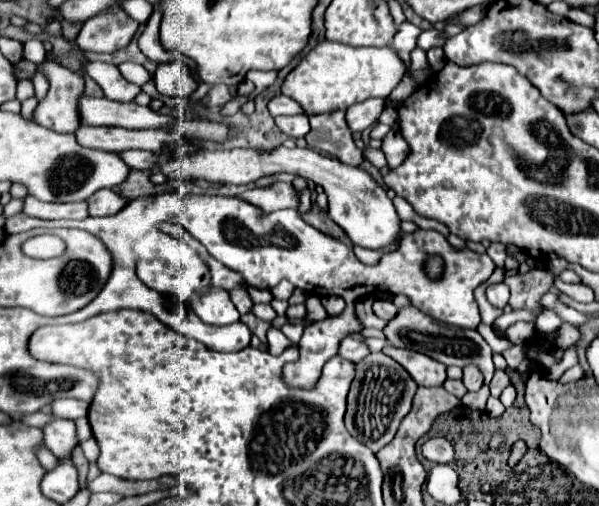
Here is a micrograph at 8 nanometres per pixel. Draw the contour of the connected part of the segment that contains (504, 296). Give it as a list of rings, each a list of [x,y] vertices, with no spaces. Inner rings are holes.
[[[496,283],[496,285],[490,285],[488,287],[488,301],[494,305],[494,307],[504,307],[508,303],[508,297],[510,297],[510,291],[508,291],[508,285],[506,283]]]

